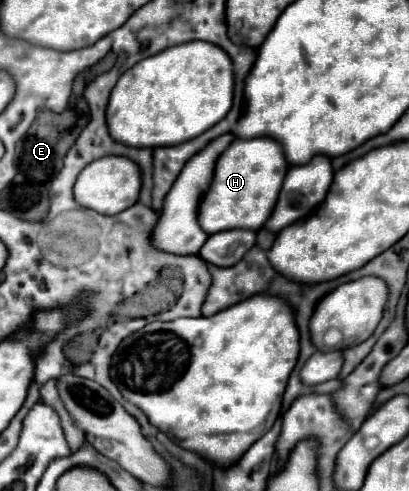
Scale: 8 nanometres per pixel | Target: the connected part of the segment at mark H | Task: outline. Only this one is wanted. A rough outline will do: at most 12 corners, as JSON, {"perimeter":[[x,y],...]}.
{"perimeter":[[271,138],[233,140],[199,200],[209,236],[259,230],[287,174]]}

